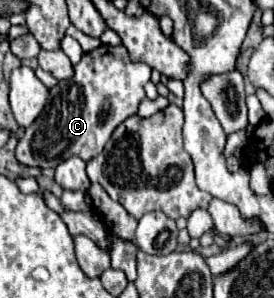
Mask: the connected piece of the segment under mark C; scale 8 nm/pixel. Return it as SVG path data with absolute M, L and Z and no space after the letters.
M100 46L86 52L82 60L74 64L74 78L58 80L58 84L50 88L50 98L42 114L32 126L20 132L16 146L18 162L26 166L56 168L62 160L74 154L86 162L98 156L112 132L126 118L136 114L148 80L150 68L146 64L134 64L124 46Z

